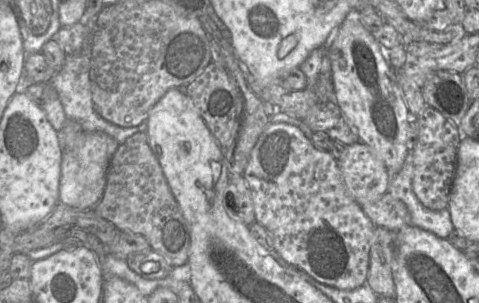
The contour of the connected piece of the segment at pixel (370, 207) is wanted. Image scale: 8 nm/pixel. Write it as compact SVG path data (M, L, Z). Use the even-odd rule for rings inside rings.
M388 192L377 201L364 204L361 208L376 226L399 230L412 224L406 205Z

